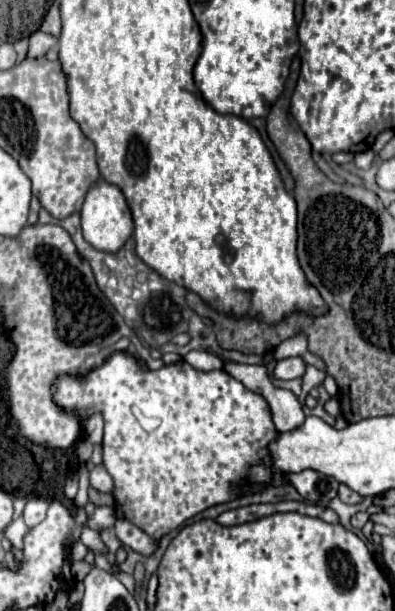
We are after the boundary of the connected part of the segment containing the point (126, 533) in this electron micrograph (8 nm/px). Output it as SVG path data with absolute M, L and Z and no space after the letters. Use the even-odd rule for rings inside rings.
M118 519L116 525L116 537L122 543L122 549L132 549L144 557L152 557L158 549L158 541L154 537L148 537L142 529L138 529L134 523L126 519Z

